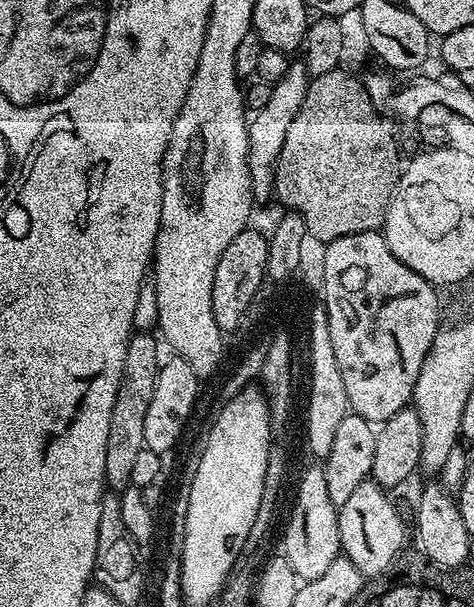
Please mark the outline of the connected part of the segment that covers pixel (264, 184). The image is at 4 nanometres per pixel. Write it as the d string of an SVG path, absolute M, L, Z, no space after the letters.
M302 60L292 61L287 67L285 76L274 82L270 101L267 101L265 108L256 110L250 115L247 124L247 163L251 177L251 197L256 203L272 201L275 165L279 159L281 144L285 144L289 124L293 124L293 119L297 117L297 108L301 108L301 103L305 100L308 81L307 65Z

